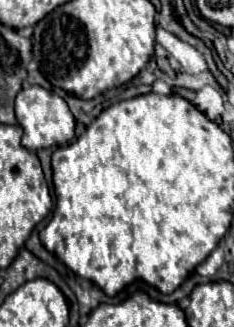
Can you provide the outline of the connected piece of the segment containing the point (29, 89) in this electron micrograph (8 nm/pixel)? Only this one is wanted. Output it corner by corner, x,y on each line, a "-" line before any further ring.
26,85
18,97
16,97
16,119
18,125
22,127
22,143
28,151
38,151
46,149
52,145
66,145
74,137
74,117
64,103
62,97
58,97
52,91
42,89
40,85

